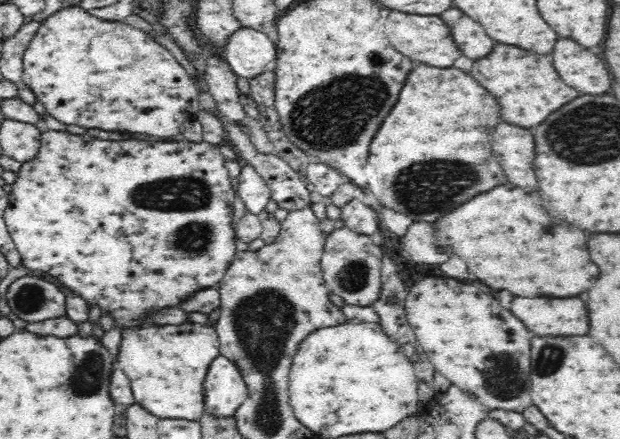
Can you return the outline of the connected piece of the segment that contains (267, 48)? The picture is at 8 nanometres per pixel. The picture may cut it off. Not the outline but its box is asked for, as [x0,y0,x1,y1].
[220,26,276,79]

